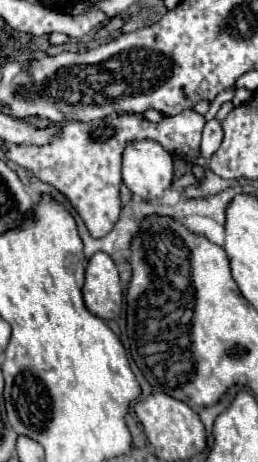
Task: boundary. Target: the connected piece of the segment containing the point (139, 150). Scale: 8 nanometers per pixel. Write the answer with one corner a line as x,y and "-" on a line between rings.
154,141
130,143
124,151
122,181
134,197
142,201
158,201
172,185
172,155

